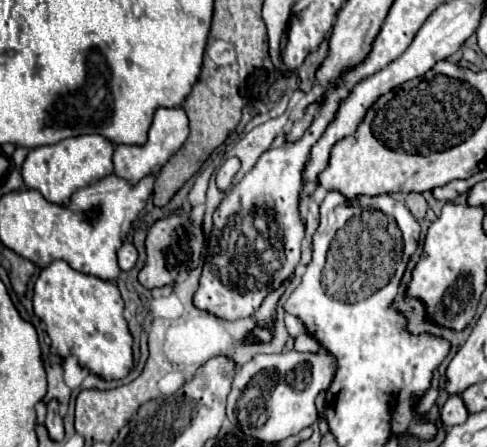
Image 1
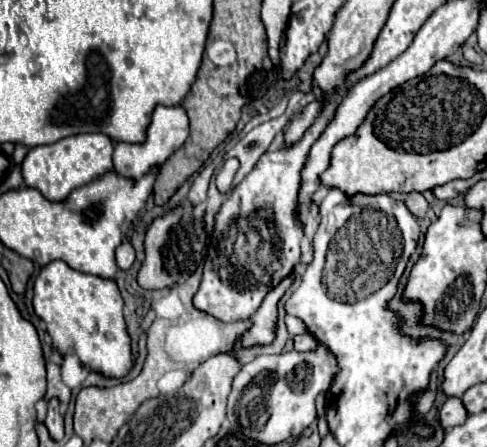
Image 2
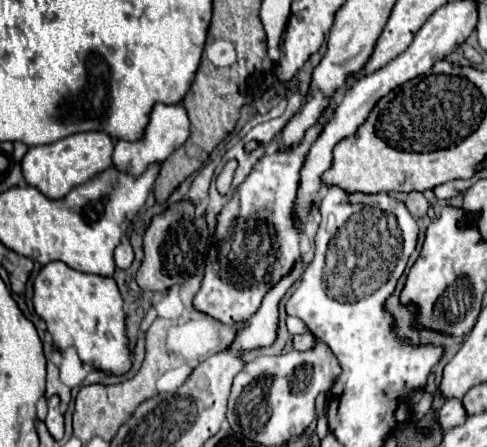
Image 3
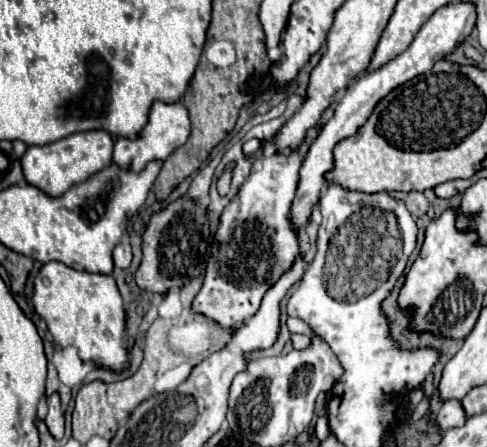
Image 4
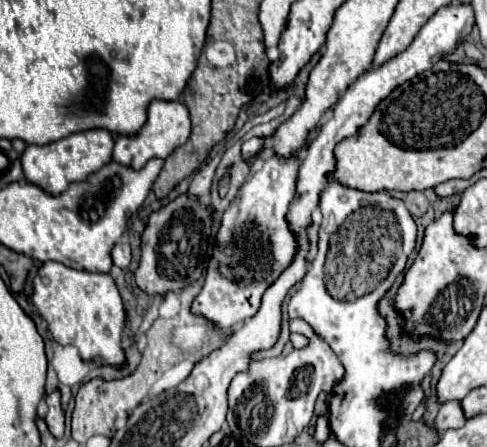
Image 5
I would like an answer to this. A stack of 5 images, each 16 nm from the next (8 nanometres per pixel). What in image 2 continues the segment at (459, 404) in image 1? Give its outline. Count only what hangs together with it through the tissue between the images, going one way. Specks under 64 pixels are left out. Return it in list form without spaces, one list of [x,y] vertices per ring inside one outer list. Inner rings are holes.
[[[448,398],[446,404],[440,408],[438,416],[440,416],[442,428],[446,430],[446,428],[452,428],[452,426],[464,424],[464,420],[468,418],[468,412],[466,412],[466,408],[464,408],[460,398]]]

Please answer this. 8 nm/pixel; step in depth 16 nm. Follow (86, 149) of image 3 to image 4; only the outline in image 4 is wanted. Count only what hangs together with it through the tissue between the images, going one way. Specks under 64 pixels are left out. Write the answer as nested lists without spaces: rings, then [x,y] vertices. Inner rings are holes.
[[[88,130],[66,136],[44,146],[28,146],[22,156],[22,170],[28,184],[38,186],[48,196],[62,196],[72,184],[84,182],[90,174],[102,170],[112,162],[114,138],[104,130]]]

